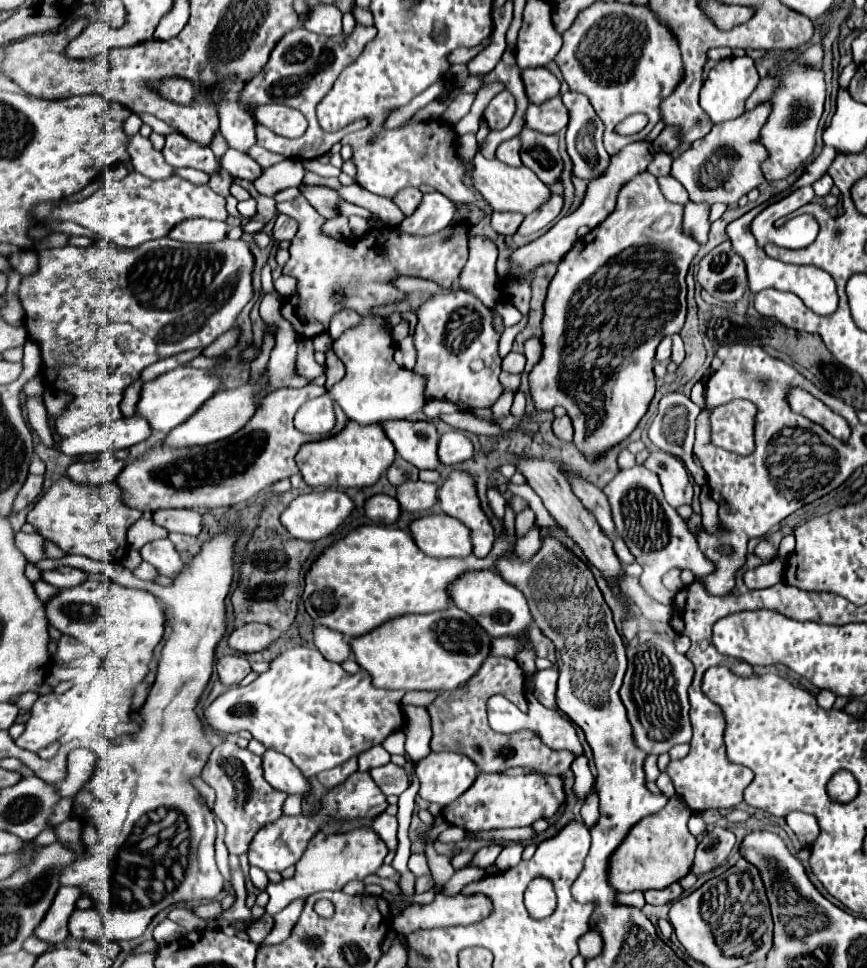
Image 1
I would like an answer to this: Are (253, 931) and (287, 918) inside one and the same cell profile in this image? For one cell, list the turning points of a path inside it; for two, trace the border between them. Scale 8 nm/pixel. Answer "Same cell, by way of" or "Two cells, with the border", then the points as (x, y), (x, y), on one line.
Two cells, with the border (263, 945), (266, 936), (268, 936), (268, 934), (271, 932), (271, 929), (273, 928), (273, 917)

